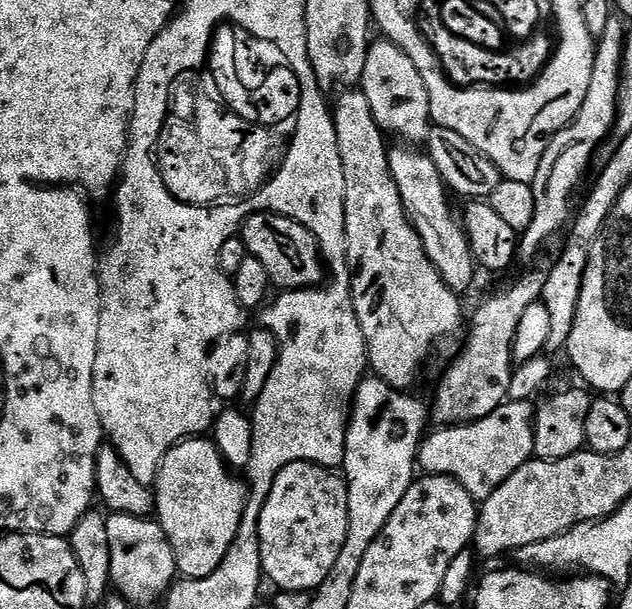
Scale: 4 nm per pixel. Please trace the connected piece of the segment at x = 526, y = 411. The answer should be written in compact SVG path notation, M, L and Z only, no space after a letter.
M507 401L487 417L465 424L449 424L429 432L418 452L423 472L452 476L459 480L471 496L479 501L487 499L527 460L533 458L535 406L529 401Z

